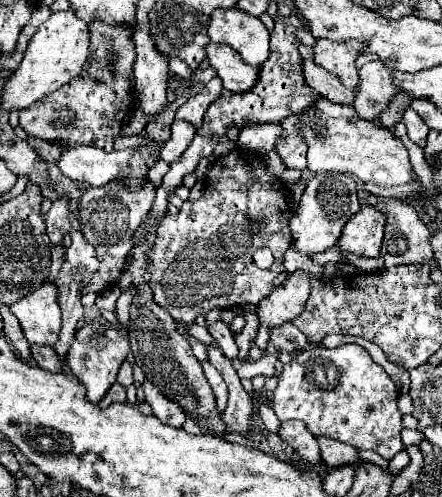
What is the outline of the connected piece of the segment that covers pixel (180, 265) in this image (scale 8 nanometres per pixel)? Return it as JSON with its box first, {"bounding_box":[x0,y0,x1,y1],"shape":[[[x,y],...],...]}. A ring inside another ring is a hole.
{"bounding_box":[150,147,292,323],"shape":[[[244,147],[232,149],[226,157],[218,157],[212,163],[212,169],[206,173],[208,189],[198,201],[184,201],[178,215],[168,213],[158,225],[158,237],[152,247],[150,267],[152,267],[152,291],[154,299],[162,307],[170,307],[170,315],[180,323],[194,323],[198,315],[206,315],[210,309],[230,309],[232,305],[258,305],[274,289],[274,279],[284,271],[282,259],[286,249],[292,243],[290,217],[292,207],[288,203],[286,185],[268,171],[264,159],[258,153],[252,153]],[[248,219],[258,219],[264,223],[260,235],[250,233]],[[258,247],[268,247],[274,255],[274,265],[266,271],[258,269],[252,261],[252,253]]]}

